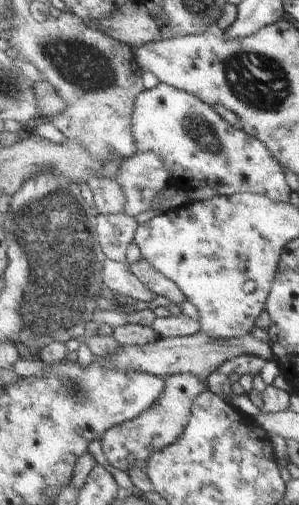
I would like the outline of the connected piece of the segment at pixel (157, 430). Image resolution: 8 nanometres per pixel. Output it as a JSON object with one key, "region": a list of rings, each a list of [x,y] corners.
{"region":[[[190,373],[168,376],[166,391],[153,407],[149,407],[134,420],[127,420],[108,429],[100,443],[109,467],[120,469],[130,478],[129,471],[131,469],[147,471],[147,465],[155,451],[168,445],[175,445],[185,433],[185,424],[191,417],[191,407],[193,407],[195,397],[199,397],[203,391],[208,389],[202,379],[201,376]]]}

